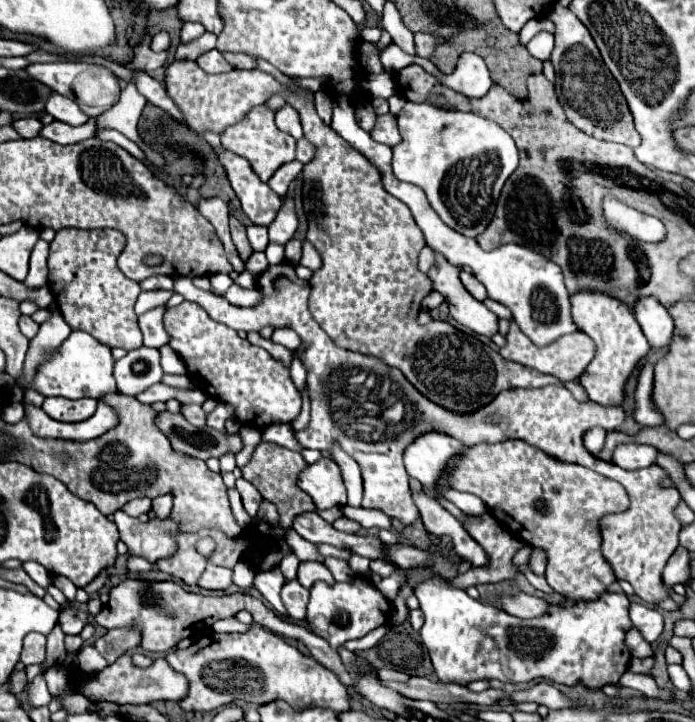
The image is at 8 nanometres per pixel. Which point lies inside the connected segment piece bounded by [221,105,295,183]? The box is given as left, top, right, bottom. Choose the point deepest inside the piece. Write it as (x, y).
(256, 138)

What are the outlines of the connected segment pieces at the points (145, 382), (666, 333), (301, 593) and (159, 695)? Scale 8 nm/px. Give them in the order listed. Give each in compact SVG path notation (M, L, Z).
M145 345L133 349L125 357L115 361L113 375L117 379L117 389L123 395L135 397L153 383L161 381L163 377L161 355L159 351L153 351L153 347L145 347Z
M641 299L633 311L651 347L669 347L673 339L673 317L657 299Z
M295 579L283 583L283 587L281 587L281 601L283 601L283 605L285 605L285 609L287 609L291 619L295 619L295 621L305 619L309 591L305 587L301 587Z
M121 655L113 665L107 665L103 671L99 673L89 673L89 675L81 675L73 669L75 679L85 679L85 687L81 689L81 693L85 697L89 697L91 701L113 701L117 705L125 705L125 703L133 703L133 705L141 705L141 703L153 703L159 699L175 699L181 701L187 695L187 679L183 675L179 675L179 671L175 671L165 659L155 659L153 665L149 665L147 669L135 667L131 663L129 655Z

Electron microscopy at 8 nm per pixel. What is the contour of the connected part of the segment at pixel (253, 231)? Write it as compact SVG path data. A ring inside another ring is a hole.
M249 225L247 227L247 237L249 237L249 243L255 251L265 251L267 247L267 227L261 227L261 225Z

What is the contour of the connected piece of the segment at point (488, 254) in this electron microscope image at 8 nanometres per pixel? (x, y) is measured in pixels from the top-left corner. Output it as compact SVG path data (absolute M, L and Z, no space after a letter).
M335 97L335 101L333 101L331 127L351 147L355 147L361 155L365 155L379 169L381 179L383 179L383 187L393 197L397 197L399 201L403 201L411 209L413 219L419 225L419 229L423 231L427 245L433 251L445 255L445 259L452 265L471 267L473 275L485 285L487 297L491 297L491 299L499 301L501 305L505 305L507 309L511 309L513 321L521 327L521 331L533 343L545 345L545 343L553 343L553 339L559 339L561 335L581 331L577 327L577 323L573 323L573 315L571 315L571 307L569 307L569 293L567 293L567 289L563 285L561 267L557 267L555 263L551 263L543 255L539 255L539 253L535 253L535 251L531 251L531 249L527 249L523 245L515 245L515 243L501 245L501 247L497 247L493 251L483 251L475 243L475 239L461 237L451 227L445 227L445 223L441 223L441 219L433 211L433 207L429 207L429 201L425 199L425 193L421 191L421 187L395 179L395 175L391 173L391 147L385 147L385 145L373 141L371 135L357 125L353 103L349 103L343 97Z

